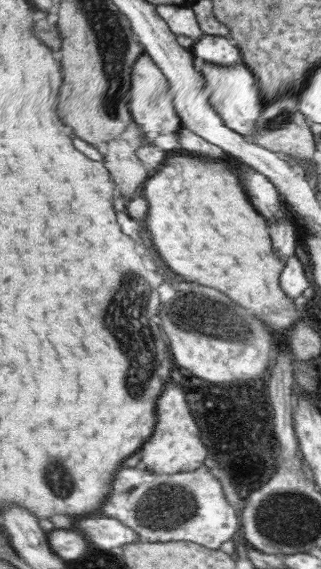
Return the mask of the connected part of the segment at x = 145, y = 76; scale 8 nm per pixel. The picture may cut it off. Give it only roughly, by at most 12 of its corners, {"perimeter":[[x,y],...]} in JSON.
{"perimeter":[[146,54],[131,68],[128,107],[142,132],[178,128],[163,72]]}

